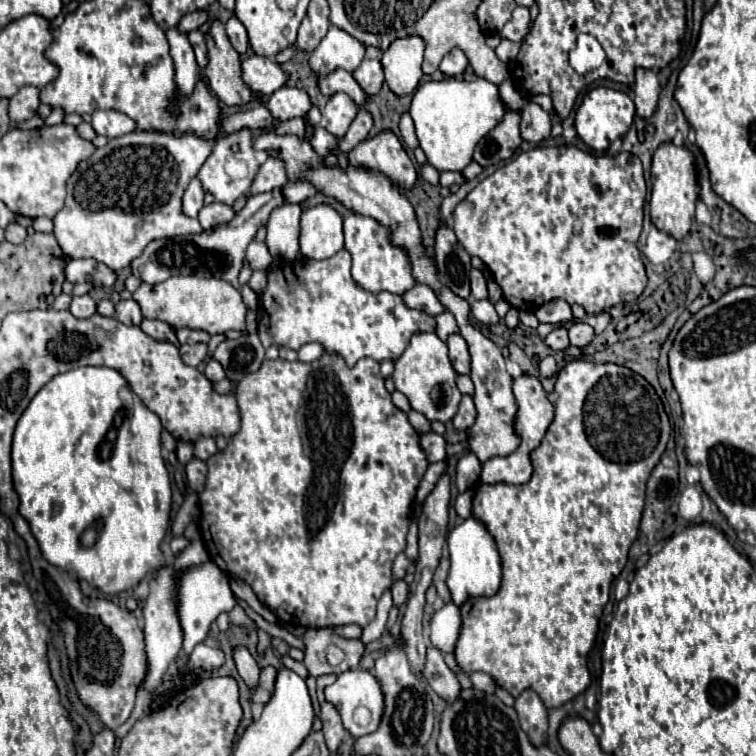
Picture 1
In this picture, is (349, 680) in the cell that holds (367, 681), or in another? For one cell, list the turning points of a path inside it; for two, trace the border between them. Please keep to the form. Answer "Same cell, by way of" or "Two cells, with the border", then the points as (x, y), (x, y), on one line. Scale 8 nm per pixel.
Same cell, by way of (358, 684)

